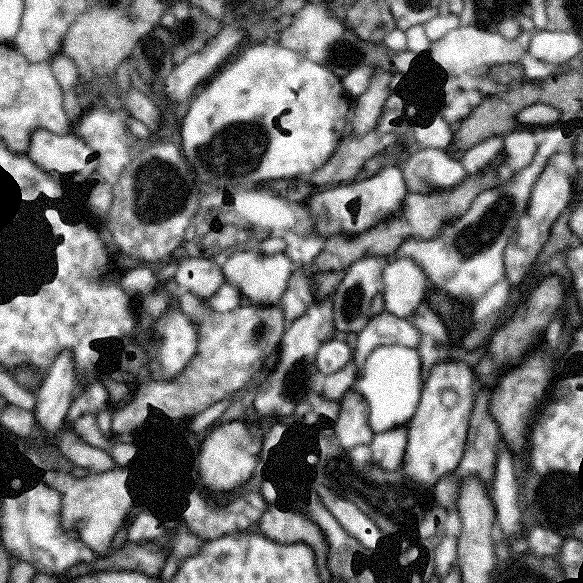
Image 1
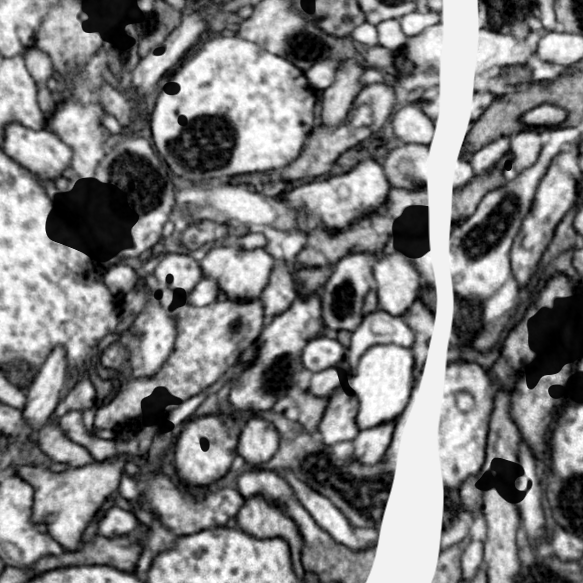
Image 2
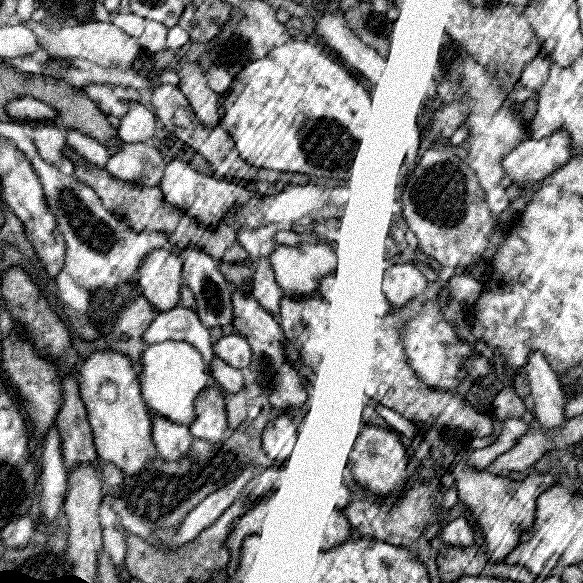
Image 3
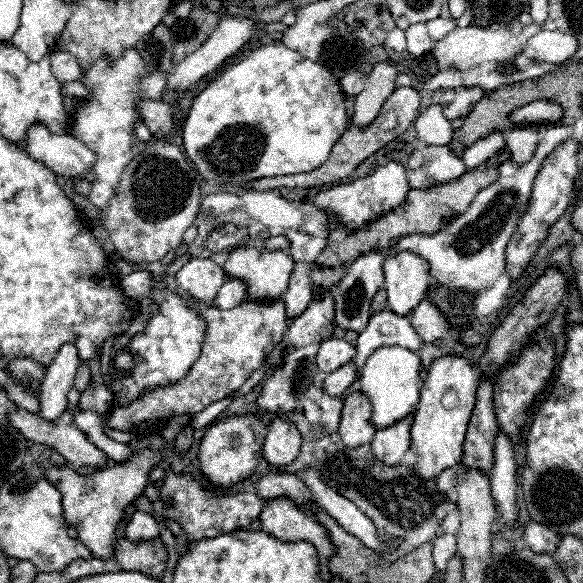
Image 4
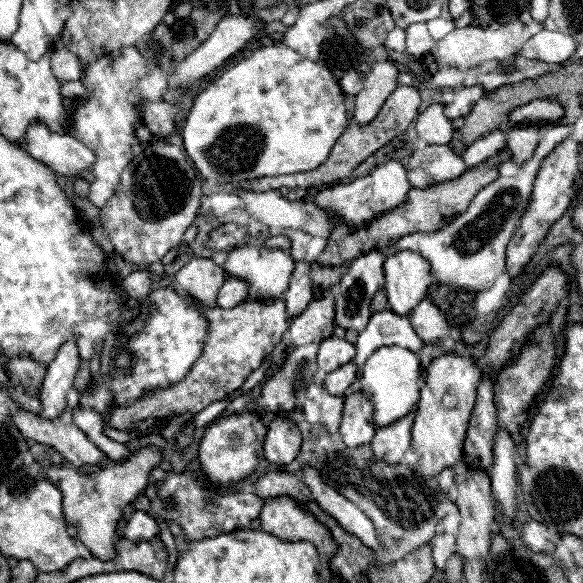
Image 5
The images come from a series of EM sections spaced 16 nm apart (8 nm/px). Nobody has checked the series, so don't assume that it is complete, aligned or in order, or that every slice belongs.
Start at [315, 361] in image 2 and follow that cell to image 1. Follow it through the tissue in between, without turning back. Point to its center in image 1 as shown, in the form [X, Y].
[333, 357]

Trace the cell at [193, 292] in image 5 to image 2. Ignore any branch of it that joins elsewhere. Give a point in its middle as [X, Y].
[181, 273]

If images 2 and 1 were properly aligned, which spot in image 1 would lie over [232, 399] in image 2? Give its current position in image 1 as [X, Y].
[257, 404]

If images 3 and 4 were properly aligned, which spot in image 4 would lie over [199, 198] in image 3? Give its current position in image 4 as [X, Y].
[366, 203]

